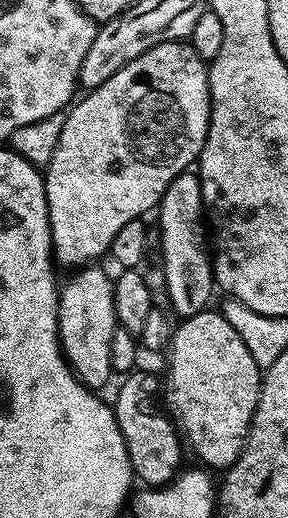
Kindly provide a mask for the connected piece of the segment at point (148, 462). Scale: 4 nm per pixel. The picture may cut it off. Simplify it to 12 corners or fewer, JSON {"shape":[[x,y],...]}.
{"shape":[[137,368],[112,403],[129,463],[146,487],[182,469],[163,382]]}

